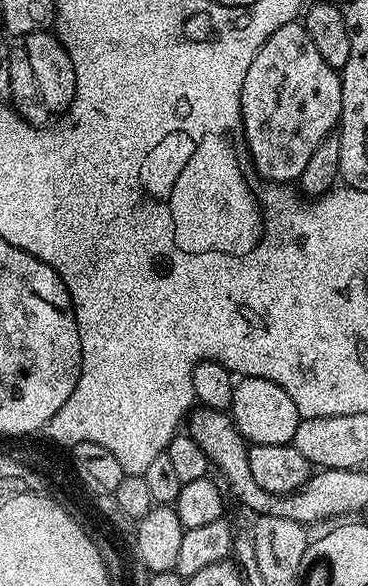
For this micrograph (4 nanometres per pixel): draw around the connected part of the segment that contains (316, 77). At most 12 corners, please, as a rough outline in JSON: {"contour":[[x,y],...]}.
{"contour":[[304,22],[243,77],[256,174],[300,180],[340,122],[341,77]]}

